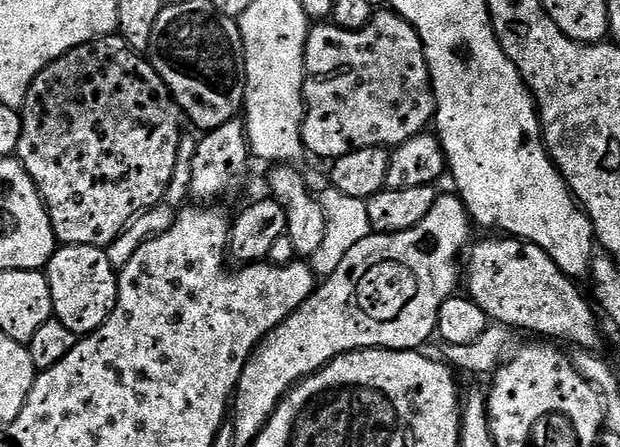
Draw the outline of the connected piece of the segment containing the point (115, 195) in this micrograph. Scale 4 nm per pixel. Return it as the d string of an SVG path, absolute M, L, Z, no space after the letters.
M119 36L90 40L70 52L66 52L61 58L49 64L45 70L38 72L22 107L20 120L22 132L20 133L20 143L16 145L16 154L18 160L26 168L26 172L34 180L44 201L44 207L48 209L57 243L66 246L107 248L123 230L132 225L135 218L140 217L150 208L161 205L167 199L164 197L167 196L168 189L172 186L172 177L176 174L176 161L180 158L180 122L182 123L182 111L176 101L172 99L168 85L158 76L158 72L144 54L132 50Z

